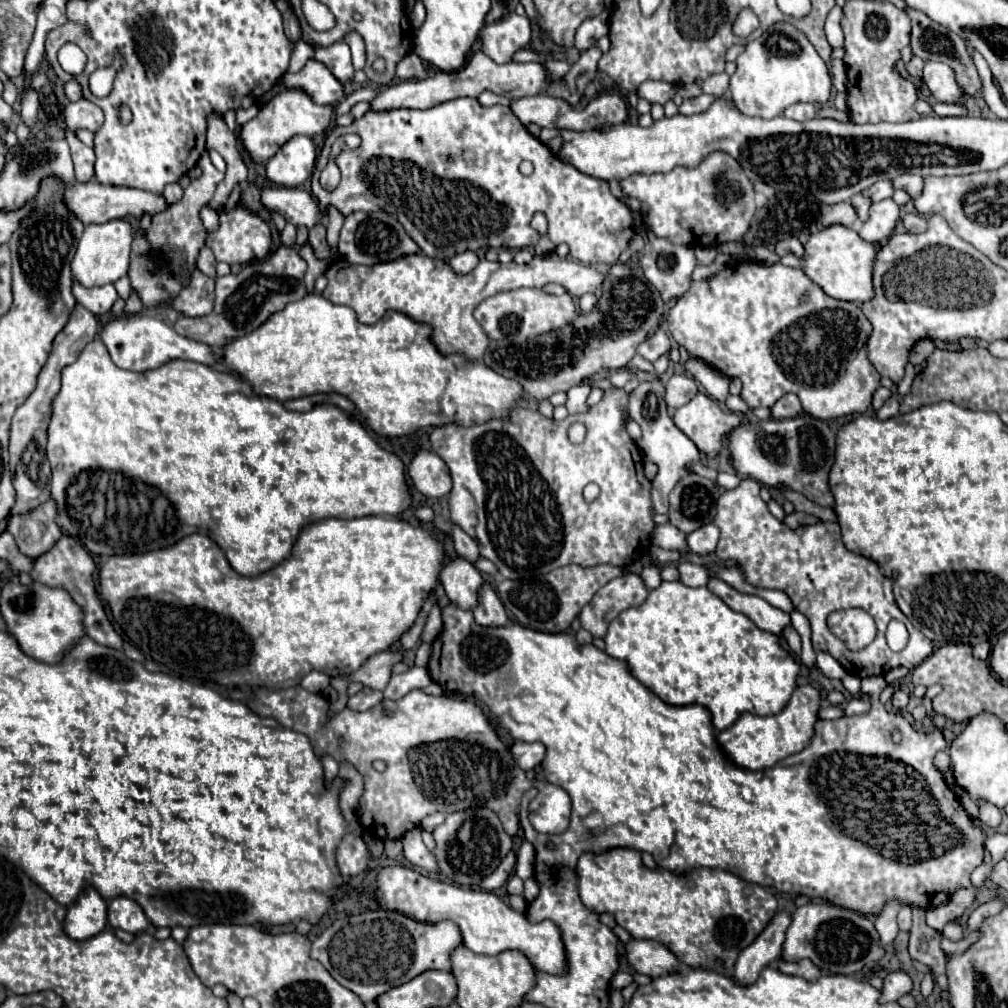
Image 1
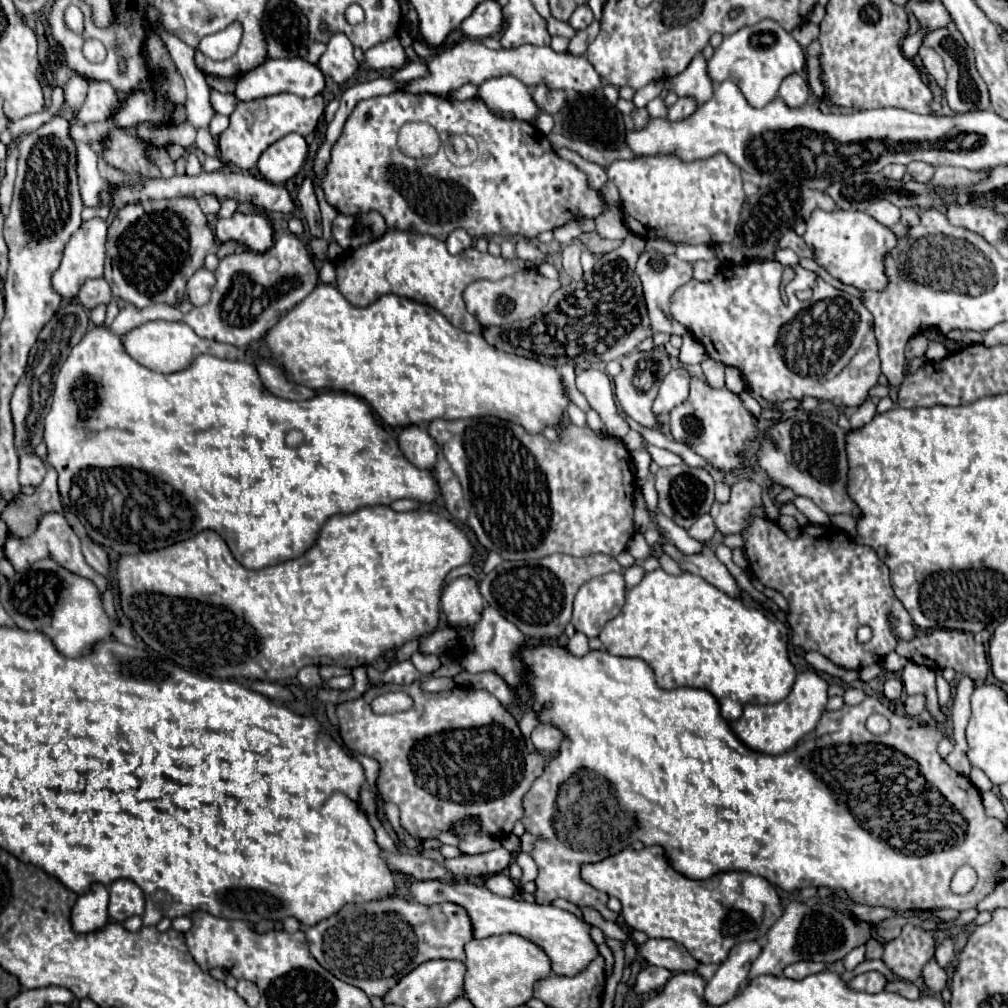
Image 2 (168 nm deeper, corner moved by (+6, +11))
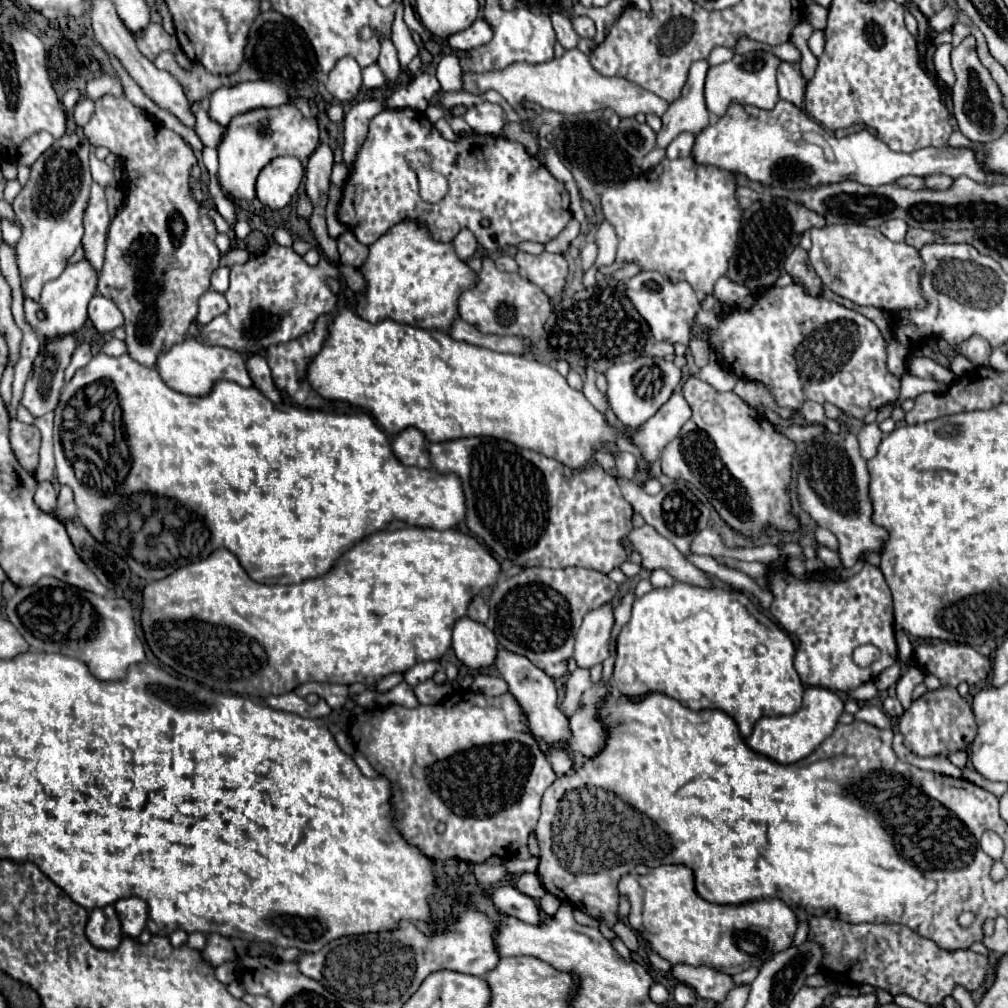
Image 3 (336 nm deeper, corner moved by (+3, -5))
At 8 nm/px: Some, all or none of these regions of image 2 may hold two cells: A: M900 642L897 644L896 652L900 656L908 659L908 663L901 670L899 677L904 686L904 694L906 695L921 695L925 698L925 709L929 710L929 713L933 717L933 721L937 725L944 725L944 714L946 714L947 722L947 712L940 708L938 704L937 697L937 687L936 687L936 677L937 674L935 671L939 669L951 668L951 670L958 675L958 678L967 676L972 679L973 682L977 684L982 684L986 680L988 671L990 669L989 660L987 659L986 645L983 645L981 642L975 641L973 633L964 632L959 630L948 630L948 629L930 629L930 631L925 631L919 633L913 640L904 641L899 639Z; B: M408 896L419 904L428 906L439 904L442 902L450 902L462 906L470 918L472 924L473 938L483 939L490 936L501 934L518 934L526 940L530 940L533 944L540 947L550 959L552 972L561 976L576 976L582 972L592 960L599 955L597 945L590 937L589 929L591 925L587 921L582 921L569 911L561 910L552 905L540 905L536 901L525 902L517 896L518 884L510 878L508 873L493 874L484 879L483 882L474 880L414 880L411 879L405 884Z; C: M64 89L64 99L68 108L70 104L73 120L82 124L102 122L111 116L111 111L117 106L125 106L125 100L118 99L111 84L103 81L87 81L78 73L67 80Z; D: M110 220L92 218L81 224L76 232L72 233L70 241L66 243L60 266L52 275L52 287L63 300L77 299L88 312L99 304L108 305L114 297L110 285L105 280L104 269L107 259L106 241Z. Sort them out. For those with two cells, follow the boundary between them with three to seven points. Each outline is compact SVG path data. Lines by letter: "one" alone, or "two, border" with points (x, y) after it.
A: two, border (908, 661), (925, 665), (934, 671)
B: two, border (481, 882), (495, 893), (516, 896)
C: two, border (90, 82), (81, 105), (73, 113)
D: two, border (102, 277), (87, 278), (77, 289), (76, 297)

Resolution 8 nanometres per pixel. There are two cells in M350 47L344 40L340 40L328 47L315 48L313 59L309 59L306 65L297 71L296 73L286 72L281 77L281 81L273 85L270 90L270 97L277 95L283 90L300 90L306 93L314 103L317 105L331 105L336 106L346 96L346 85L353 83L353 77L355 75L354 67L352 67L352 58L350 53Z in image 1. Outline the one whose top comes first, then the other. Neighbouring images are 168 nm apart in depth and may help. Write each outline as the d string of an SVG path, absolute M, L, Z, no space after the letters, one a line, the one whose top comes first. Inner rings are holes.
M340 40L328 47L315 48L314 59L324 63L332 75L336 77L343 85L353 83L355 75L354 67L352 67L352 58L350 47L344 40Z
M313 58L309 59L300 71L286 72L281 81L273 85L269 95L273 97L283 90L300 90L317 105L336 106L345 98L346 88L346 85L336 79L324 63Z

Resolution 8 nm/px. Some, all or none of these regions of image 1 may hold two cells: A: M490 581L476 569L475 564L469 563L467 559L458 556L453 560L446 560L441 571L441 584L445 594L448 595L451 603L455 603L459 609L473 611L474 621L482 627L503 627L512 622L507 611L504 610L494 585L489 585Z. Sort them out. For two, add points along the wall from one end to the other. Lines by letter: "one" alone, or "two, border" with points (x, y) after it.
A: two, border (486, 579), (479, 588), (477, 603), (472, 610)

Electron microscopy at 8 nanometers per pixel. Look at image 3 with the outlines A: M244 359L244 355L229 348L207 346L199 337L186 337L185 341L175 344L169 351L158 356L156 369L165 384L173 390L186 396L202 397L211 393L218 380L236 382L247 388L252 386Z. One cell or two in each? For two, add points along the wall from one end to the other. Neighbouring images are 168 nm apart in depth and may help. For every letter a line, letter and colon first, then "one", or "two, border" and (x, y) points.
A: one

